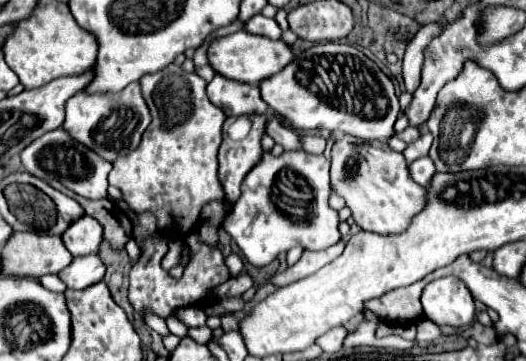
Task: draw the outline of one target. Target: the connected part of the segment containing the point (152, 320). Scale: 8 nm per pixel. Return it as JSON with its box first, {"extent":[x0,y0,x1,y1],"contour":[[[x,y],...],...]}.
{"extent":[143,309,169,337],"contour":[[[145,309],[143,311],[143,319],[145,319],[145,323],[153,329],[153,331],[157,331],[157,333],[161,333],[163,337],[165,335],[169,335],[169,329],[167,329],[167,325],[165,325],[165,319],[163,317],[157,317],[153,311],[149,311],[149,309]]]}

